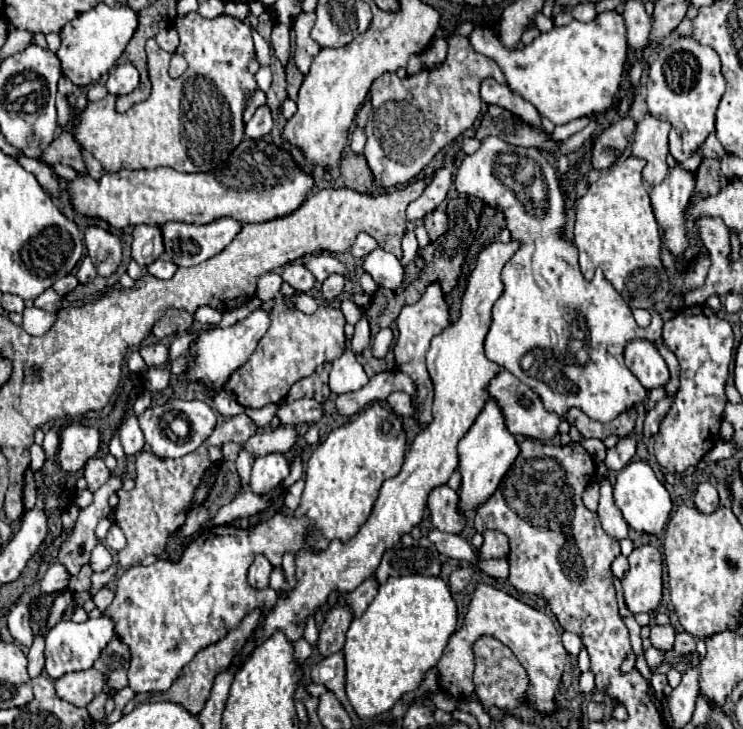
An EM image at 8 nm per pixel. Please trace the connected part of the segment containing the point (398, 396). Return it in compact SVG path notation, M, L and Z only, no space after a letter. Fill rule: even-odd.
M391 392L387 396L387 404L391 406L391 410L403 418L413 416L413 406L411 406L411 396L407 396L405 392Z

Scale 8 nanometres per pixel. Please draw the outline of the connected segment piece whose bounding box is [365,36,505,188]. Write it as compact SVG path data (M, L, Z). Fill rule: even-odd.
M451 36L449 38L449 50L445 62L437 70L421 70L415 76L399 78L397 74L383 74L377 78L371 86L371 104L373 114L367 120L365 126L365 158L373 172L373 182L377 188L393 188L401 184L409 184L431 160L433 156L445 148L449 142L453 142L457 136L461 136L465 130L469 130L475 120L481 114L481 80L495 78L497 82L505 82L501 68L487 56L475 52L475 48L469 44L469 38L465 36Z

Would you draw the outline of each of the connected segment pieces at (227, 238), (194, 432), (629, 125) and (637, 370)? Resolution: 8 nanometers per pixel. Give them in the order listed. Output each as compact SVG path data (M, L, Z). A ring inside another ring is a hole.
M231 216L213 220L209 224L185 224L185 222L167 222L161 226L163 242L165 242L165 256L167 260L175 262L177 266L197 266L219 252L223 252L231 240L241 232L241 222L233 220Z
M169 400L165 406L149 406L143 414L137 416L137 420L145 434L145 442L151 446L153 454L161 458L181 458L189 452L195 452L215 428L215 412L199 400ZM175 420L181 420L185 424L185 430L175 432L171 428Z
M625 116L613 124L609 124L591 146L591 166L595 170L609 168L629 146L629 138L635 132L635 122L631 116Z
M637 338L625 346L625 364L647 388L659 388L669 382L669 368L651 340Z

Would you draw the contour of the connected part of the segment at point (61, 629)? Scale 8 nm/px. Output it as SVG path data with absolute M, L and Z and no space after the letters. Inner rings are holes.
M101 616L97 620L87 620L83 624L75 624L73 620L61 620L55 628L51 628L45 636L45 672L49 678L61 678L67 672L79 672L93 666L93 662L99 658L105 644L115 636L113 632L113 620L107 616Z

